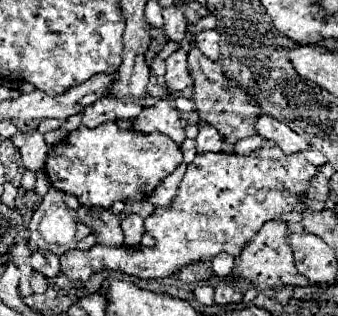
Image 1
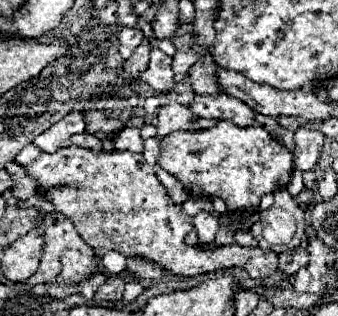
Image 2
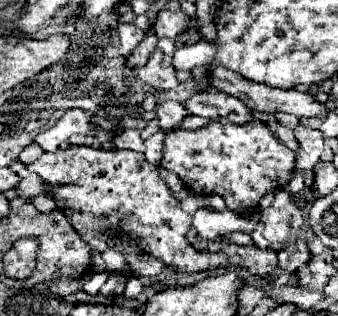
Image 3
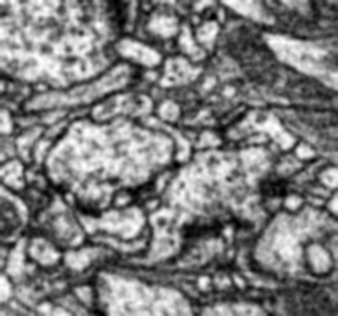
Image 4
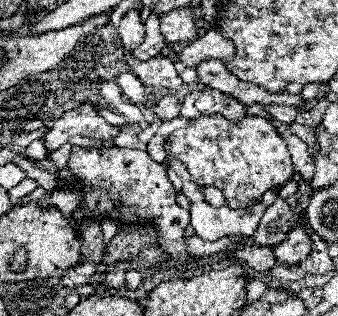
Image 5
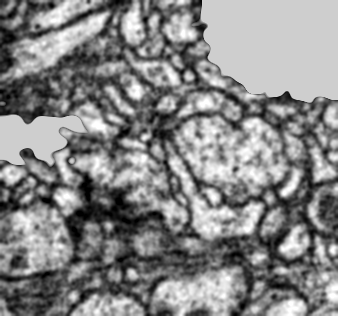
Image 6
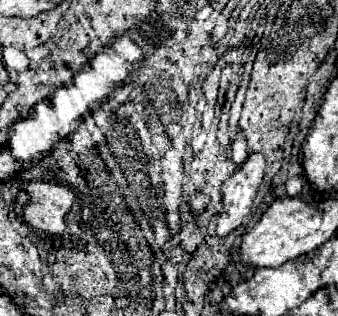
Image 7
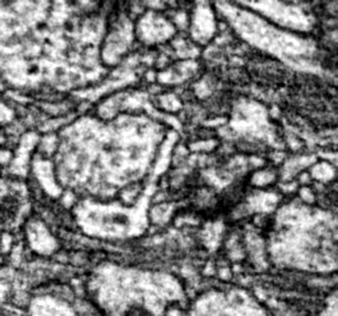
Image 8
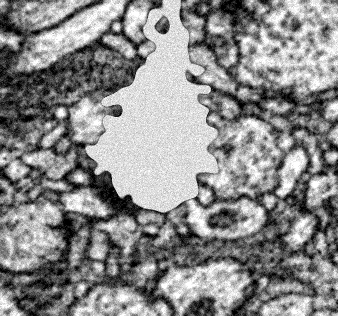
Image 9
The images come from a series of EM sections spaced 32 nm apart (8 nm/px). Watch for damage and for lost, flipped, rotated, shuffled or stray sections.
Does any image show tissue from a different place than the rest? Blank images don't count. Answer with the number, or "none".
7

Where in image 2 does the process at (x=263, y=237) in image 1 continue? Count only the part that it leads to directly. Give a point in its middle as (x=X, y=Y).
(x=67, y=260)

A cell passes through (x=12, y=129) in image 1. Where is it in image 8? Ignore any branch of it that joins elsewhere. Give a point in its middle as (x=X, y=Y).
(x=4, y=113)

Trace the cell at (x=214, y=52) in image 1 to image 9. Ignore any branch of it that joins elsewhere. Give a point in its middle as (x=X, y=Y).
(x=137, y=21)

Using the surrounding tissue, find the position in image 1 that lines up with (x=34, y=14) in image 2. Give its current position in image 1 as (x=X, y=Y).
(x=303, y=14)

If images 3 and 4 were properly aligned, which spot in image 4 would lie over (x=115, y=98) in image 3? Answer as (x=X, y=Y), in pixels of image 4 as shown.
(x=222, y=98)

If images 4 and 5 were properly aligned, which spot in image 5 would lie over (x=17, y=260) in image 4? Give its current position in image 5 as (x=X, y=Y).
(x=320, y=260)

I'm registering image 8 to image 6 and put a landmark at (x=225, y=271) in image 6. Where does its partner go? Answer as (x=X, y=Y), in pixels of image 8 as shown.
(x=112, y=271)

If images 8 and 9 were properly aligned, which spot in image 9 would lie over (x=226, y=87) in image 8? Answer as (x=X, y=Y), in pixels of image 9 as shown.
(x=111, y=87)

